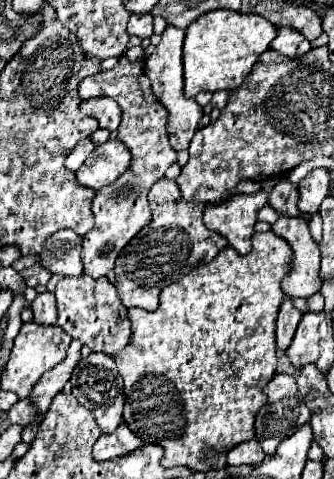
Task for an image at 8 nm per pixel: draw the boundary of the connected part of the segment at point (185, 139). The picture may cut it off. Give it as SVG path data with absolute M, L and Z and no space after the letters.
M168 25L162 33L160 43L156 45L154 53L146 59L146 75L152 83L152 91L156 99L164 105L168 111L168 121L166 121L166 131L170 137L170 145L176 151L188 149L192 141L192 133L198 131L198 123L202 119L202 107L184 95L184 77L182 77L182 41L184 41L184 31L178 27Z

